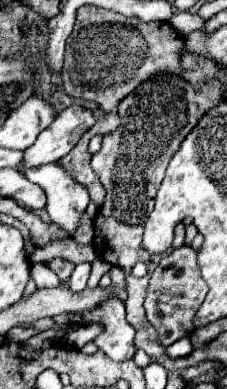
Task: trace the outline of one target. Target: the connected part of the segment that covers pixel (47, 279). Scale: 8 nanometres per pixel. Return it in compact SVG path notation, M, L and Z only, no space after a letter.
M32 263L30 276L35 281L37 288L54 288L60 285L60 280L46 264Z

